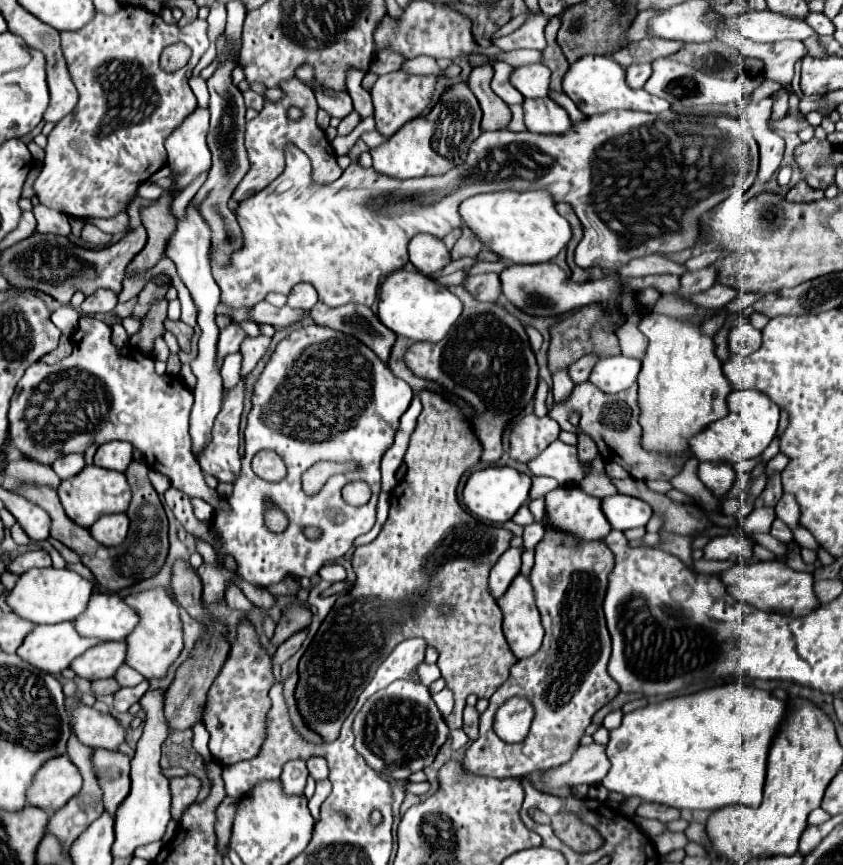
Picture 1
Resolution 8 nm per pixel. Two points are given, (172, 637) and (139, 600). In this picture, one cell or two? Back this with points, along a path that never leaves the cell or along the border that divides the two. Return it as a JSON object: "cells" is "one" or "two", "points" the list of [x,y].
{"cells":"one","points":[[157,619]]}

